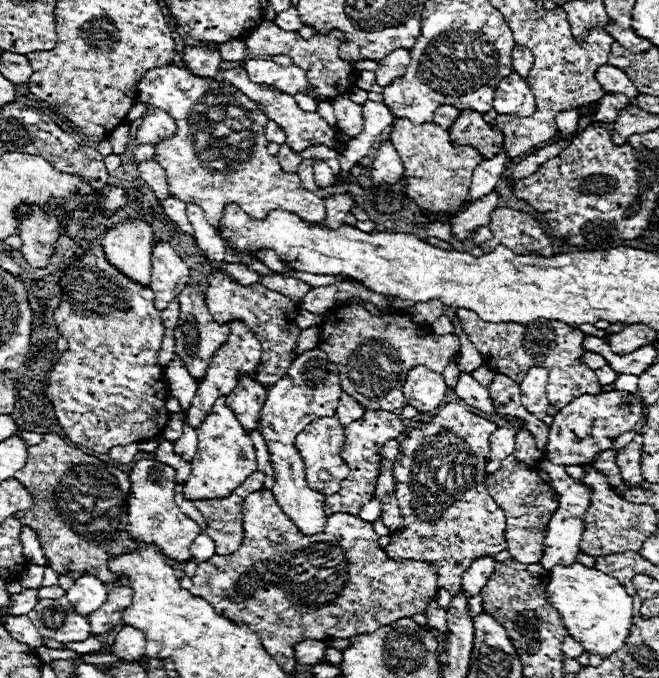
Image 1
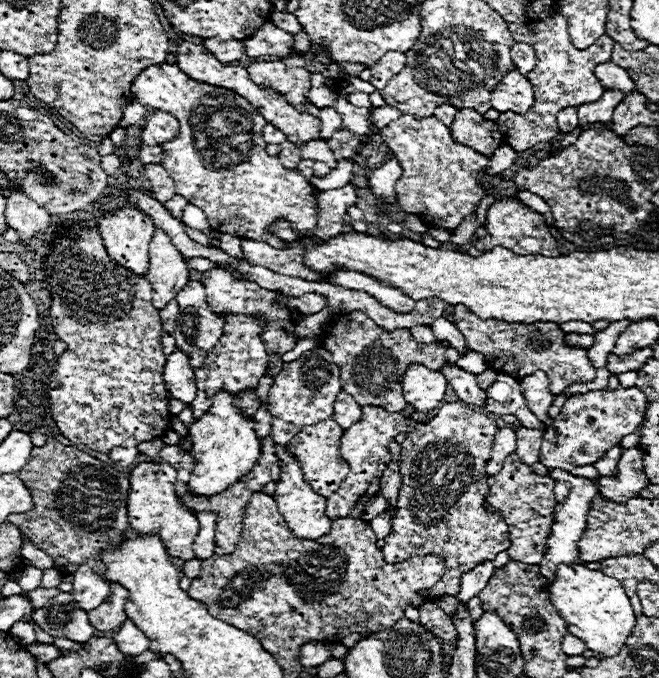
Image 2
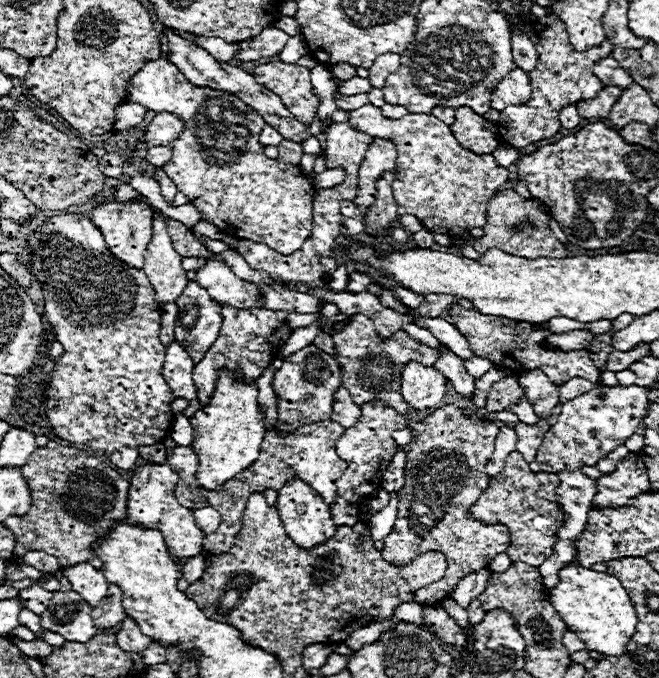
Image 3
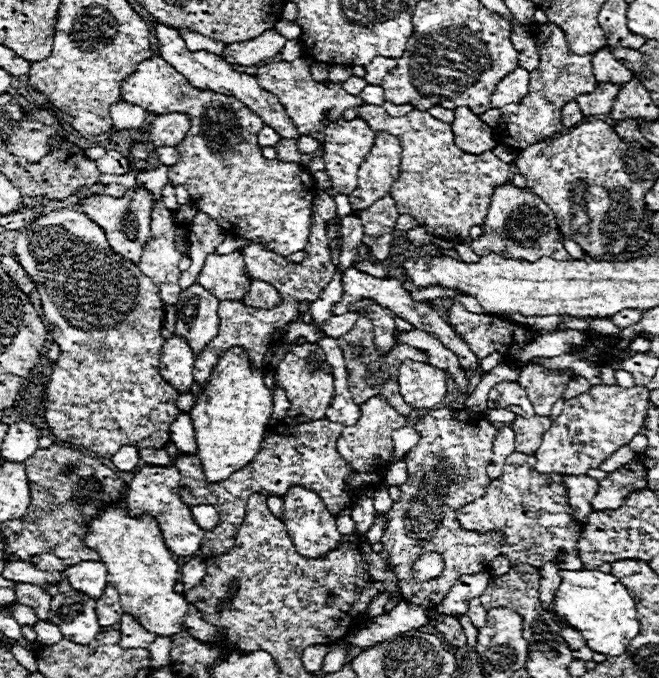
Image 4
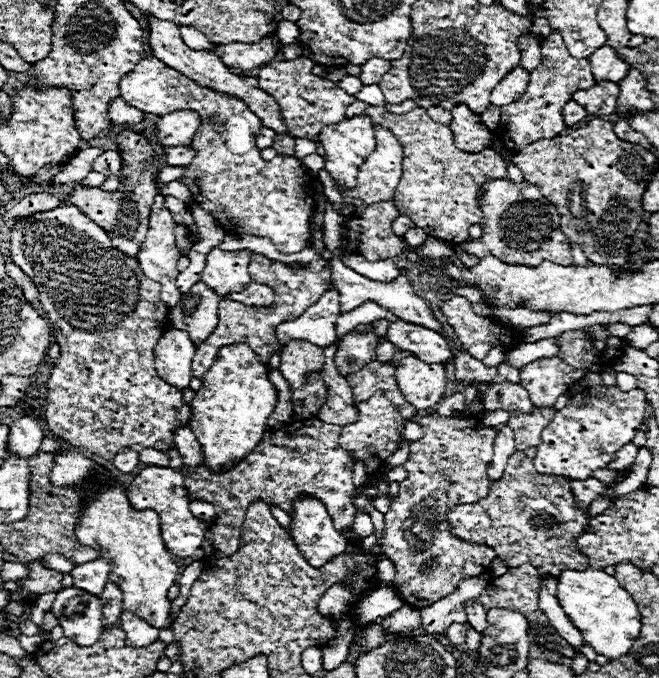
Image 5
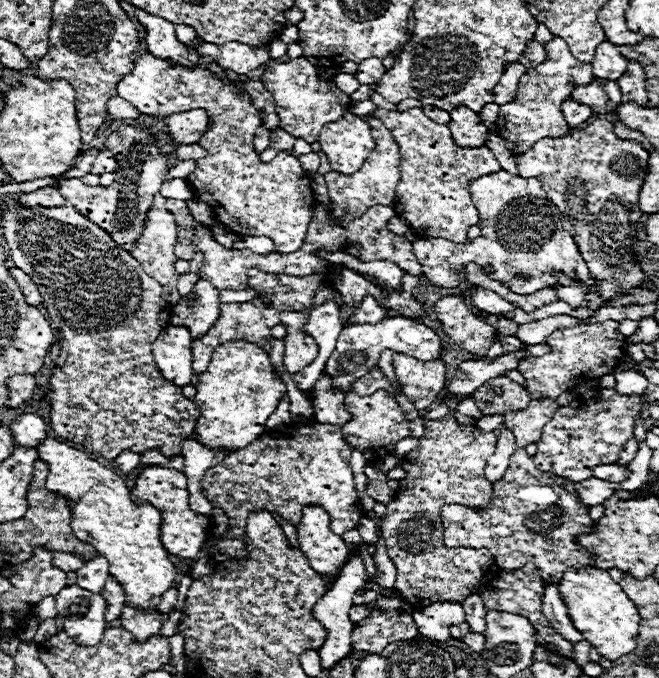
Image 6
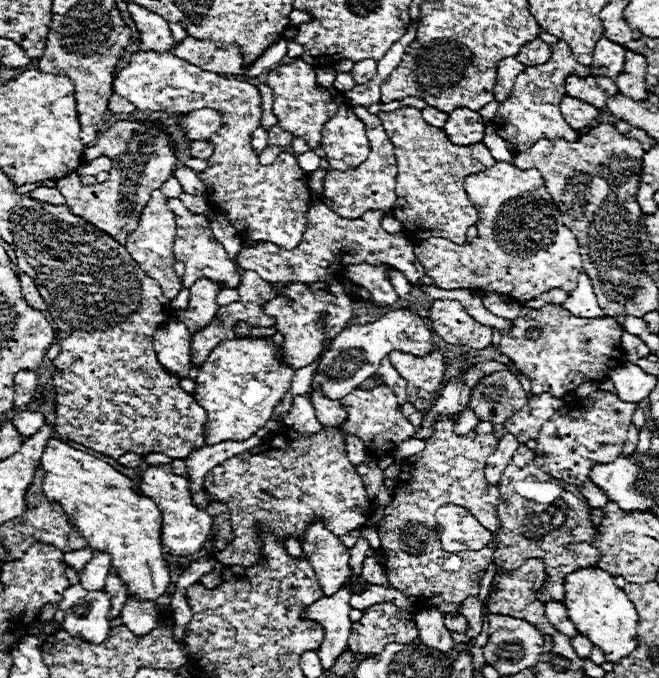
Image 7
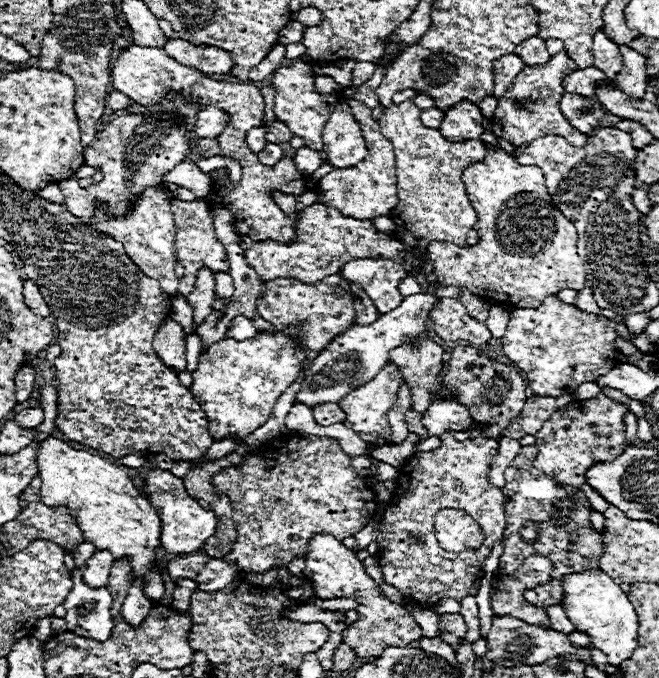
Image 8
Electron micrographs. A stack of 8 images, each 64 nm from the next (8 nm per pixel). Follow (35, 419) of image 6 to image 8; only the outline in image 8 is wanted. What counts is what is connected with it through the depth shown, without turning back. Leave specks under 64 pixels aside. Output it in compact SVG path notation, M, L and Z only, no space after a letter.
M26 408L26 410L18 412L18 414L14 416L14 420L16 420L20 426L24 426L24 428L36 428L36 426L40 426L42 420L44 420L44 410L42 410L42 408Z

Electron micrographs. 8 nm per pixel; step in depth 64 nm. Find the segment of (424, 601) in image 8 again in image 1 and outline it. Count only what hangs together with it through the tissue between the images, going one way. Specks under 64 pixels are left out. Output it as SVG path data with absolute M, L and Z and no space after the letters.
M454 402L444 404L428 424L418 424L406 434L400 446L398 460L394 464L396 498L404 520L404 530L392 532L390 544L384 550L392 560L434 558L434 562L438 562L440 566L438 588L444 588L450 594L460 592L462 572L468 570L476 558L496 556L498 552L508 548L504 512L494 504L484 484L486 482L484 466L490 456L490 434L496 432L496 428L498 426L492 420L480 418L468 412L460 404Z

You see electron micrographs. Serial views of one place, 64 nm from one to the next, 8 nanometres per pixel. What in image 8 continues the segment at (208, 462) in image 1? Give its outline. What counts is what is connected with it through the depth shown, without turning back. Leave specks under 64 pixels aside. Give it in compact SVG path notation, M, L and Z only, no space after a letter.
M292 326L290 330L278 330L278 332L260 330L258 336L242 340L242 342L238 342L234 338L224 338L224 340L214 342L210 348L206 348L198 356L198 368L192 374L194 382L190 388L192 388L192 394L196 396L196 400L200 402L200 406L204 408L204 412L208 412L208 428L210 428L214 440L224 438L226 432L236 432L240 436L248 436L270 418L270 414L276 406L276 400L292 382L296 382L296 378L302 370L302 362L306 360L306 352L298 340L298 332L300 330L296 326Z

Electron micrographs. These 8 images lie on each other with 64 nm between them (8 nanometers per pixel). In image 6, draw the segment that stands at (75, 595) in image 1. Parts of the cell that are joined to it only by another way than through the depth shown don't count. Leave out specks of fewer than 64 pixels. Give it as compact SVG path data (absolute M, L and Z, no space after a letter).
M96 556L92 560L88 560L80 570L76 570L78 576L78 586L88 588L90 592L102 592L110 572L108 572L108 558L104 556Z

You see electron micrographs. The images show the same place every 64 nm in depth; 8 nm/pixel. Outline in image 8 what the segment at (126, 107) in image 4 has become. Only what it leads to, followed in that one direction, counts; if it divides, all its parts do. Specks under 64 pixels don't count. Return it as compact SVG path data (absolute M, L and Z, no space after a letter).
M112 90L106 98L106 104L112 108L112 110L120 110L120 108L126 108L130 104L130 98L118 90Z

